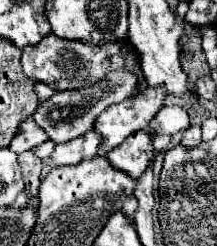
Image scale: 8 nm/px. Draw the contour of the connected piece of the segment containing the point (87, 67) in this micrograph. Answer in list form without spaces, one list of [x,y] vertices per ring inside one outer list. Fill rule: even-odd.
[[[53,33],[45,35],[45,39],[39,45],[31,45],[23,49],[23,57],[21,57],[21,65],[23,65],[23,73],[29,79],[41,81],[57,91],[65,91],[65,89],[83,89],[87,85],[95,85],[99,81],[103,81],[107,77],[107,73],[117,71],[117,69],[127,69],[133,75],[137,75],[137,89],[133,95],[141,93],[145,85],[145,75],[141,69],[141,59],[139,59],[139,51],[135,49],[135,45],[123,37],[119,41],[109,41],[103,45],[89,45],[87,41],[71,41],[71,39],[61,39]],[[109,49],[109,51],[107,51]],[[101,55],[101,57],[99,57]],[[65,59],[71,61],[65,61]]]

